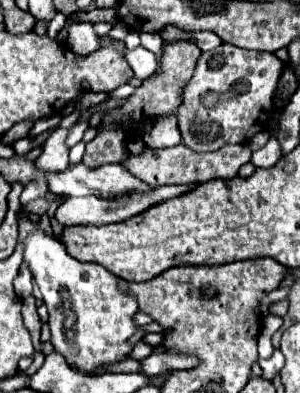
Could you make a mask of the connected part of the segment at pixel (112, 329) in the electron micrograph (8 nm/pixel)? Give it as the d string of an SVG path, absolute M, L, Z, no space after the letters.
M42 228L32 230L32 234L28 234L28 238L24 238L24 262L28 264L28 268L34 276L34 282L38 284L38 288L42 292L44 304L48 306L52 344L60 354L66 356L66 360L72 368L76 366L82 374L96 372L102 364L124 360L132 352L132 348L128 346L128 338L136 332L136 324L134 324L132 316L138 312L138 304L134 298L124 296L118 290L118 282L112 272L108 272L100 264L80 262L80 260L72 258L64 250L64 244L54 234L46 234Z

